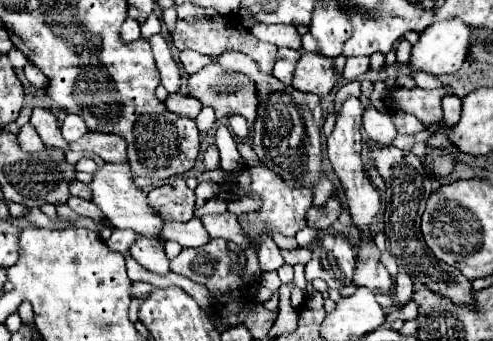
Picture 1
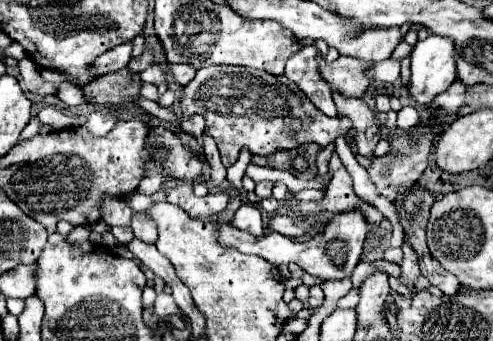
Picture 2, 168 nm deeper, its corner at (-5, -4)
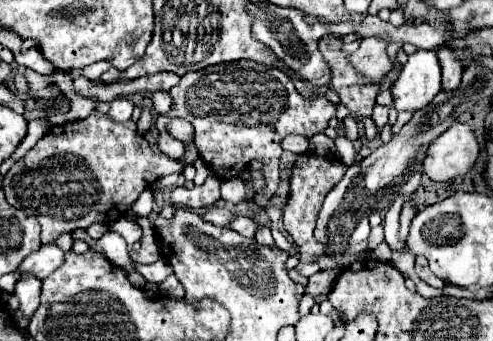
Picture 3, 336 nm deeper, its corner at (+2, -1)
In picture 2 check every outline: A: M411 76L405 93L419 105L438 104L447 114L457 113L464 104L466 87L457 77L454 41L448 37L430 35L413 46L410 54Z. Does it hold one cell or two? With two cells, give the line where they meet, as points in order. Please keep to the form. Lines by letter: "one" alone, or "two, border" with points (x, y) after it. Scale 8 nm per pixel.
A: two, border (457, 77), (443, 92), (433, 99), (433, 102)

